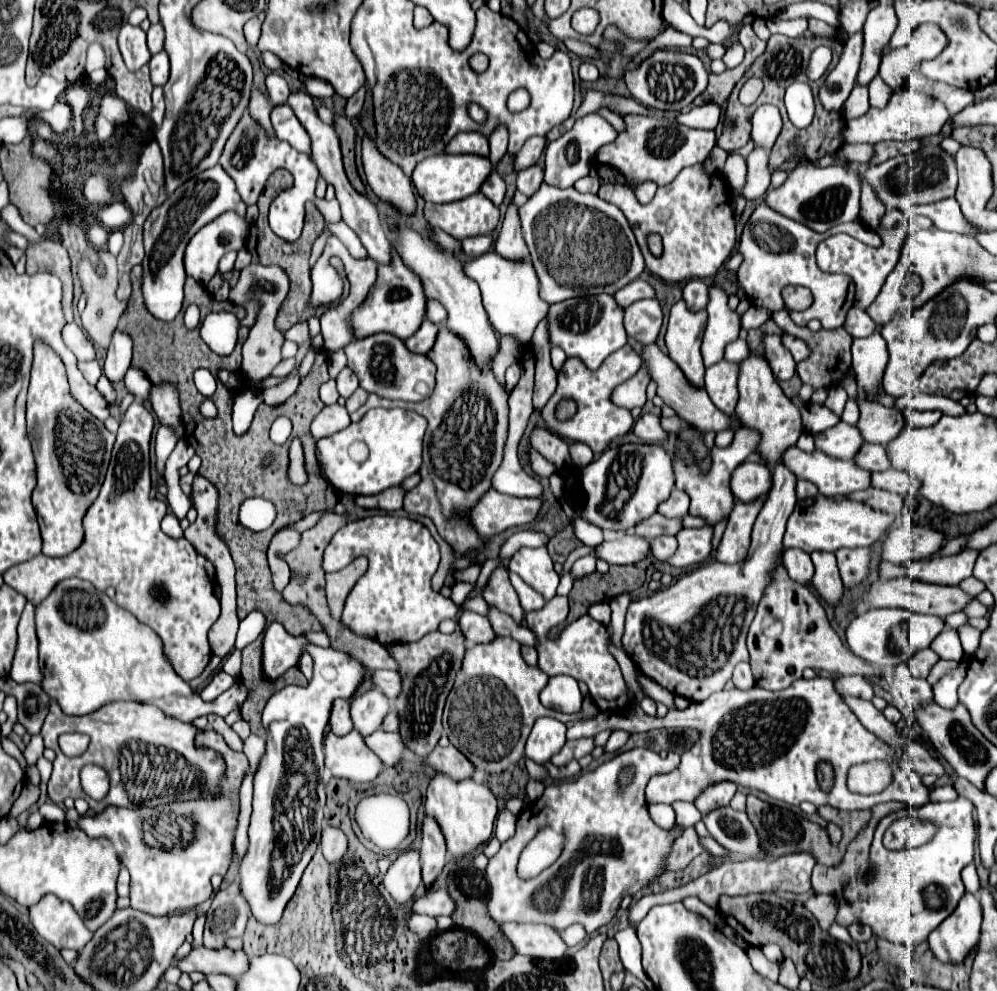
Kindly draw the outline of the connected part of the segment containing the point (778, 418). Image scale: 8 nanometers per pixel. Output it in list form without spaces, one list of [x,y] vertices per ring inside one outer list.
[[[751,352],[745,360],[739,362],[737,384],[739,384],[739,402],[737,402],[735,414],[743,426],[755,428],[761,432],[761,442],[759,442],[757,450],[769,460],[769,468],[773,470],[773,466],[779,462],[781,454],[787,448],[791,448],[803,432],[799,408],[779,388],[765,356],[757,356],[755,352]]]

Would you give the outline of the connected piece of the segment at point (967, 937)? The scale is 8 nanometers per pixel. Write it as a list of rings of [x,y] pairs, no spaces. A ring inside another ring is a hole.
[[[969,892],[963,896],[951,916],[947,916],[931,934],[929,948],[943,964],[963,964],[981,938],[981,904]]]

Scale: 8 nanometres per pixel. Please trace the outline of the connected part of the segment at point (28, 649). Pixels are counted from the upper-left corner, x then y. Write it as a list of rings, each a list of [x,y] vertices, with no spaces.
[[[27,602],[19,622],[19,644],[9,676],[15,682],[40,683],[43,680],[43,672],[39,670],[39,640],[35,632],[35,608],[31,602]]]

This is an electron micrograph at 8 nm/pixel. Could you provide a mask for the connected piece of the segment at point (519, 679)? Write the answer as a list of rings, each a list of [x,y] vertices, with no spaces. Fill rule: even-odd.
[[[497,636],[491,644],[477,644],[467,650],[463,668],[457,672],[457,680],[447,698],[445,734],[475,770],[487,774],[501,774],[515,766],[523,758],[525,740],[539,716],[557,718],[559,722],[592,718],[599,713],[590,696],[584,697],[581,710],[576,714],[563,714],[545,708],[539,702],[541,688],[547,686],[549,676],[539,666],[529,666],[521,656],[521,644],[517,640]]]

